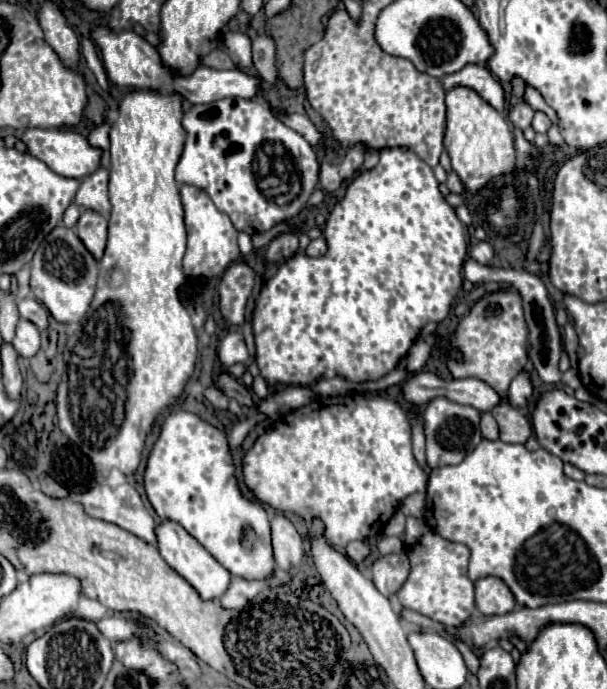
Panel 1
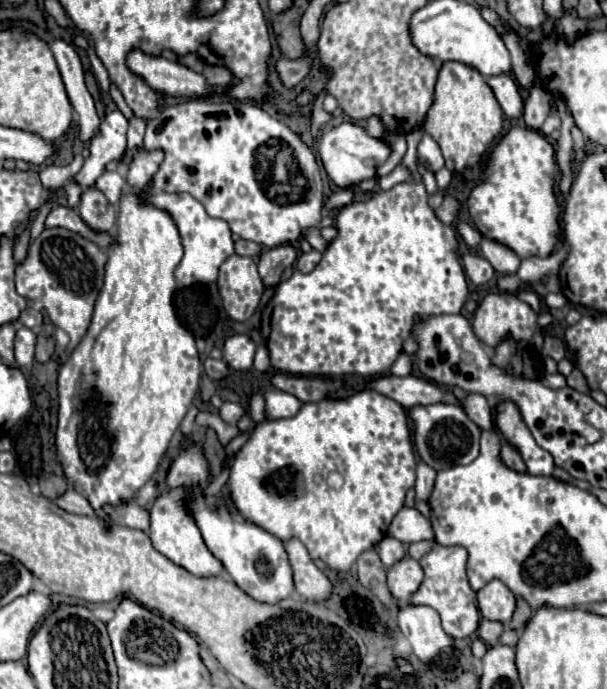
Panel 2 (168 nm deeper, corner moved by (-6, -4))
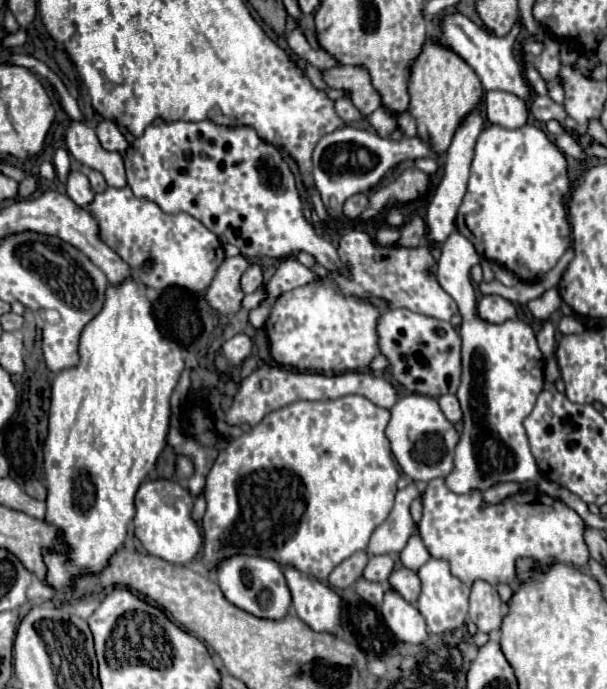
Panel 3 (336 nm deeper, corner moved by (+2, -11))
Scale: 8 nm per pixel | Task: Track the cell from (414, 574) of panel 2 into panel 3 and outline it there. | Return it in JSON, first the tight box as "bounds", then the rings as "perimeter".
{"bounds":[389,567,421,605],"perimeter":[[[401,567],[401,569],[395,569],[391,575],[389,575],[389,583],[391,587],[405,599],[409,601],[411,605],[417,603],[419,595],[421,595],[421,581],[417,577],[415,571],[407,569],[407,567]]]}

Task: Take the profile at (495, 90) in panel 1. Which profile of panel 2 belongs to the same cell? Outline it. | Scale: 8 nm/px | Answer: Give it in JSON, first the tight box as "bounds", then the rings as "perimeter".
{"bounds":[487,74,523,118],"perimeter":[[[509,74],[491,76],[491,78],[487,78],[487,84],[493,90],[503,114],[507,118],[519,118],[521,110],[523,110],[523,96],[521,96],[521,90],[515,84],[513,76],[509,76]]]}

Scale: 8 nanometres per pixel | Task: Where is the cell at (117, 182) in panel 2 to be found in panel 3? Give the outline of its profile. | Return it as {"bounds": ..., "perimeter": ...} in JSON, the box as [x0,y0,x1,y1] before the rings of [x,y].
{"bounds":[87,169,107,193],"perimeter":[[[91,169],[91,171],[87,173],[87,177],[89,177],[89,183],[91,183],[91,187],[93,187],[95,193],[101,193],[101,191],[107,187],[107,183],[105,183],[105,179],[103,179],[103,175],[101,175],[99,171]]]}

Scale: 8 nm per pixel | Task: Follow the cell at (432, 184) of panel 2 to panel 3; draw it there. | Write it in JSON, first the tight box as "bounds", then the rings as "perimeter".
{"bounds":[313,127,439,219],"perimeter":[[[343,127],[325,135],[313,151],[315,187],[321,195],[327,213],[333,219],[339,219],[343,217],[343,203],[349,197],[353,197],[355,193],[367,193],[397,163],[405,159],[421,159],[421,157],[439,159],[439,155],[429,147],[429,143],[423,143],[423,139],[419,137],[405,137],[401,141],[393,141],[393,139],[383,139],[377,133],[365,129]]]}

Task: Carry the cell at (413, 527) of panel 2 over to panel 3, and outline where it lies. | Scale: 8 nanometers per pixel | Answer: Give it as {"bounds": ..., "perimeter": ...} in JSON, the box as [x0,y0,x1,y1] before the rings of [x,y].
{"bounds":[367,483,419,557],"perimeter":[[[413,483],[397,491],[395,507],[391,509],[387,521],[379,525],[371,535],[371,541],[367,545],[369,557],[385,555],[385,553],[399,553],[407,545],[407,539],[413,533],[417,533],[415,521],[411,519],[411,513],[409,513],[409,505],[415,497],[419,497],[419,491],[415,489]]]}

